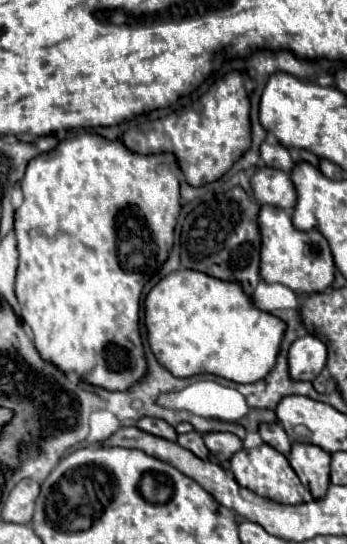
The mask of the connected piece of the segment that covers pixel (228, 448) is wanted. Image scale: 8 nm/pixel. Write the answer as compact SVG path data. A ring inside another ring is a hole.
M206 433L204 443L218 461L226 461L242 449L242 441L234 433Z

